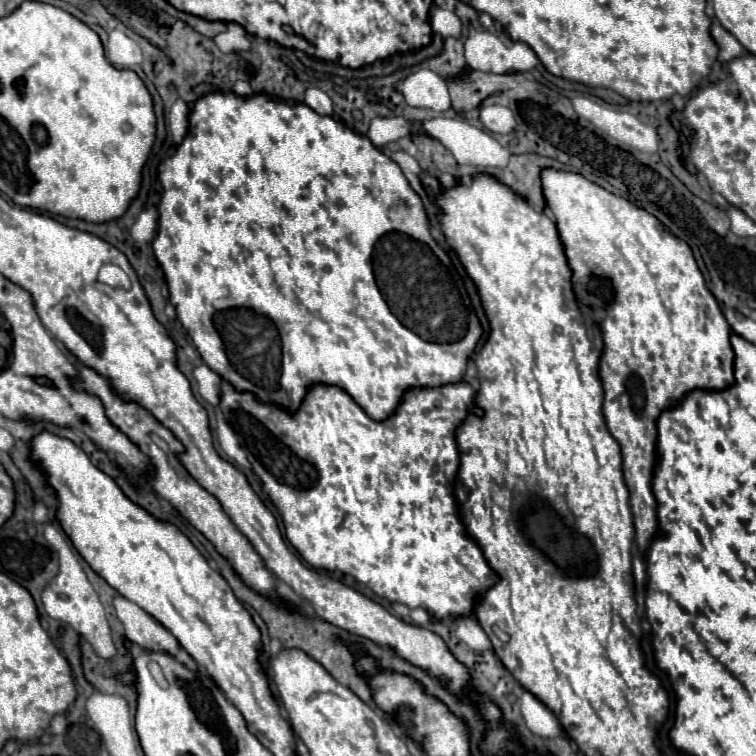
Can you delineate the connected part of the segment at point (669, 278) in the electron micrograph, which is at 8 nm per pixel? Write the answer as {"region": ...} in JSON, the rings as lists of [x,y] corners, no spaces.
{"region":[[[544,167],[540,173],[546,205],[556,217],[564,255],[572,269],[572,289],[578,303],[590,309],[604,309],[606,317],[600,323],[604,349],[600,357],[600,381],[604,387],[604,419],[608,431],[622,449],[622,471],[630,491],[630,509],[634,517],[636,543],[646,553],[648,543],[658,533],[656,499],[652,495],[652,467],[656,459],[656,419],[658,415],[678,405],[684,393],[692,389],[726,389],[734,383],[730,347],[730,325],[714,295],[708,291],[704,277],[694,261],[686,241],[662,227],[654,215],[632,205],[628,199],[614,195],[580,173],[558,171]]]}

